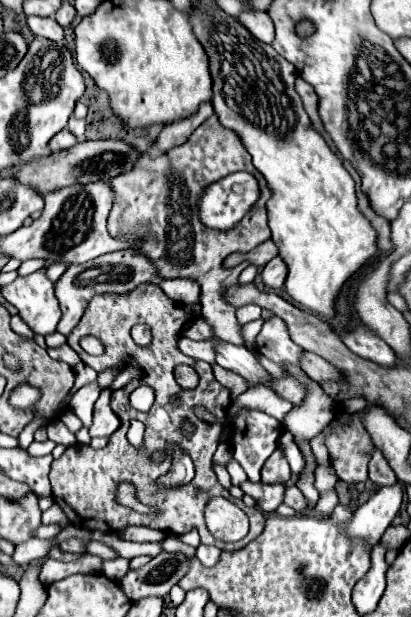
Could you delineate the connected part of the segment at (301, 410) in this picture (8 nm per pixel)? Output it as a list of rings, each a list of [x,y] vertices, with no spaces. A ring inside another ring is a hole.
[[[286,364],[288,372],[298,379],[306,388],[304,404],[298,404],[290,410],[290,414],[284,416],[284,428],[290,430],[298,440],[310,440],[314,438],[322,426],[328,424],[328,420],[334,418],[338,412],[338,402],[324,394],[324,390],[318,386],[318,382],[310,379],[299,367]]]

